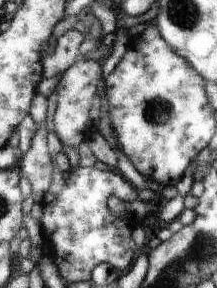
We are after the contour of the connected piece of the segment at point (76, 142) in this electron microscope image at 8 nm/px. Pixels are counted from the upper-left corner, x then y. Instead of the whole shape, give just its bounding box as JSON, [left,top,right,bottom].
[54,60,100,149]

